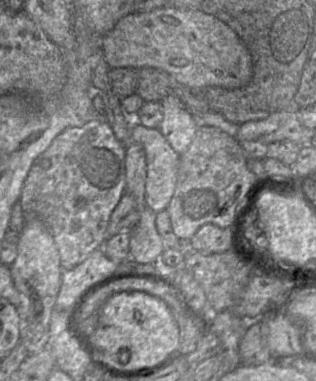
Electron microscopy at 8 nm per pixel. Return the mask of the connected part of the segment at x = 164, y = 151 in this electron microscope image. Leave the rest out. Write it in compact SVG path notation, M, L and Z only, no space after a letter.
M132 120L130 134L131 139L140 143L145 151L147 167L145 181L146 206L155 213L166 210L176 188L180 155L171 147L157 128L146 128L139 122Z

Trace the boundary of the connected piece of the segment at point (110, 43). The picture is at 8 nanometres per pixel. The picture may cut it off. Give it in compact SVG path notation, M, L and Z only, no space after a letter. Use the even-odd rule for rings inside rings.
M165 6L149 12L133 12L120 19L101 39L104 61L109 68L156 68L165 71L174 85L195 89L221 87L236 89L247 85L253 76L251 54L236 32L216 17L199 9Z

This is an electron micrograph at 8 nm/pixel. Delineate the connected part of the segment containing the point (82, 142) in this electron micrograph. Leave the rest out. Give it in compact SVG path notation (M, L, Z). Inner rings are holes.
M90 121L82 127L71 127L65 129L62 133L56 136L49 147L35 159L23 184L19 202L25 214L25 221L26 217L35 217L40 219L46 225L59 251L62 270L71 270L76 265L83 262L91 253L103 246L106 241L106 229L108 227L111 214L125 192L125 146L119 142L114 131L106 121Z

